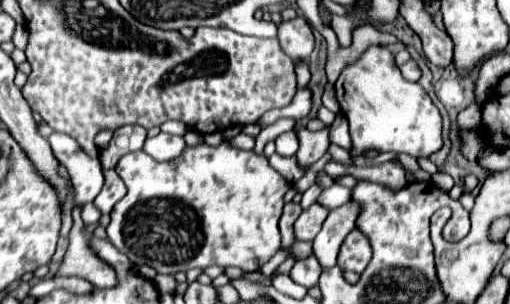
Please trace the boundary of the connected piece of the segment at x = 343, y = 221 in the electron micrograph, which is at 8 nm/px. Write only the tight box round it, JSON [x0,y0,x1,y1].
[313,201,359,269]

